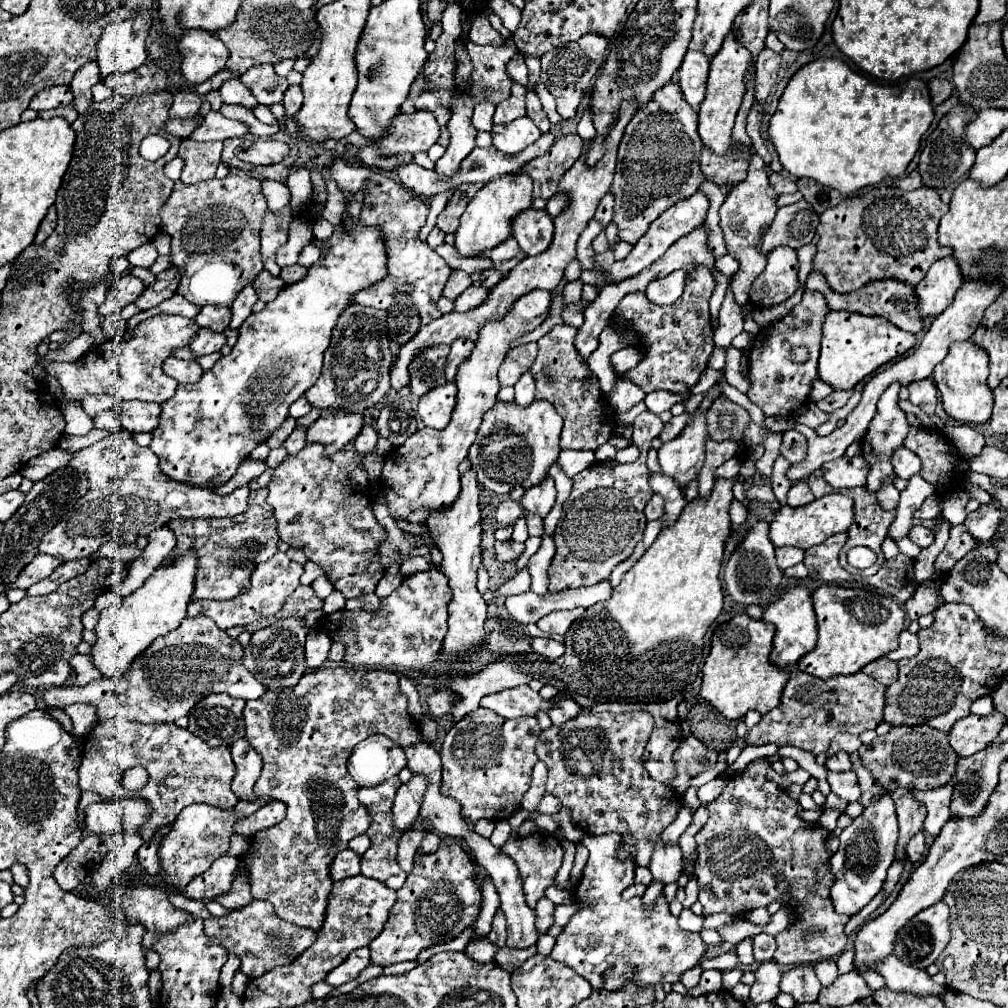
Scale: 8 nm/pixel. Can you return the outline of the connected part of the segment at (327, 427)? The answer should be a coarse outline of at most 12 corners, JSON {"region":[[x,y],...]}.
{"region":[[331,413],[309,427],[305,443],[333,455],[353,441],[363,415]]}

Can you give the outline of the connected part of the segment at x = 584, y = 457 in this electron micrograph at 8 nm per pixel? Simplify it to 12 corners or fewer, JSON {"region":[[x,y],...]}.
{"region":[[561,451],[559,467],[575,477],[595,461],[593,451]]}

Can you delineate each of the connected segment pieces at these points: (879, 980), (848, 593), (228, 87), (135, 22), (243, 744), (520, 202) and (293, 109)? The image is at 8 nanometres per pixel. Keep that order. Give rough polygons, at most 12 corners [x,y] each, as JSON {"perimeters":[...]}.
{"perimeters":[[[874,970],[861,974],[871,990],[885,986],[883,977]],[[873,589],[813,591],[817,647],[797,669],[861,671],[897,649],[899,603]],[[239,79],[225,81],[219,91],[225,103],[249,109],[259,105]],[[143,15],[109,23],[97,45],[101,77],[147,59]],[[247,739],[231,745],[237,775],[231,783],[241,799],[255,799],[253,785],[263,767]],[[503,175],[479,189],[455,233],[477,257],[511,235],[531,207],[533,181]],[[289,85],[283,103],[287,117],[303,105],[301,85]]]}

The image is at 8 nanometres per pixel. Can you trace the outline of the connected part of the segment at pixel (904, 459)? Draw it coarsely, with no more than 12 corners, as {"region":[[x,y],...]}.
{"region":[[901,447],[893,453],[897,477],[919,473],[921,459]]}

